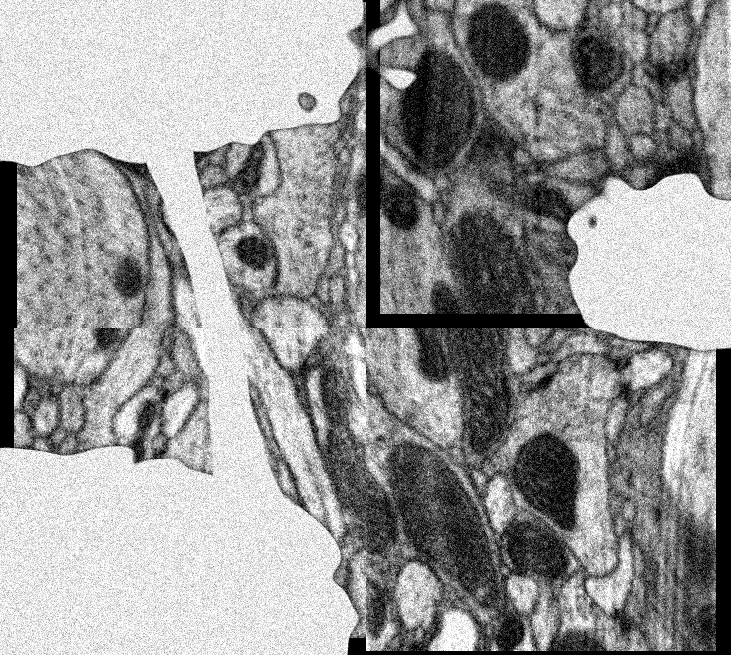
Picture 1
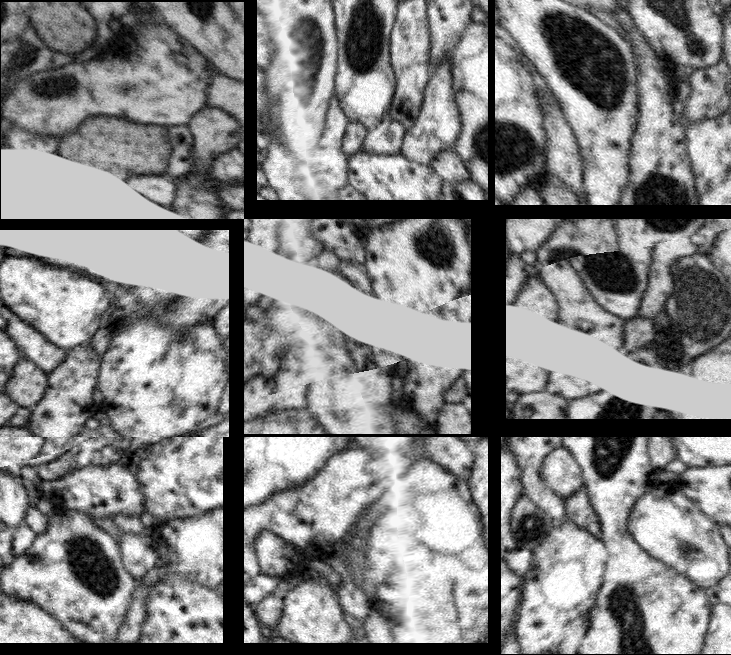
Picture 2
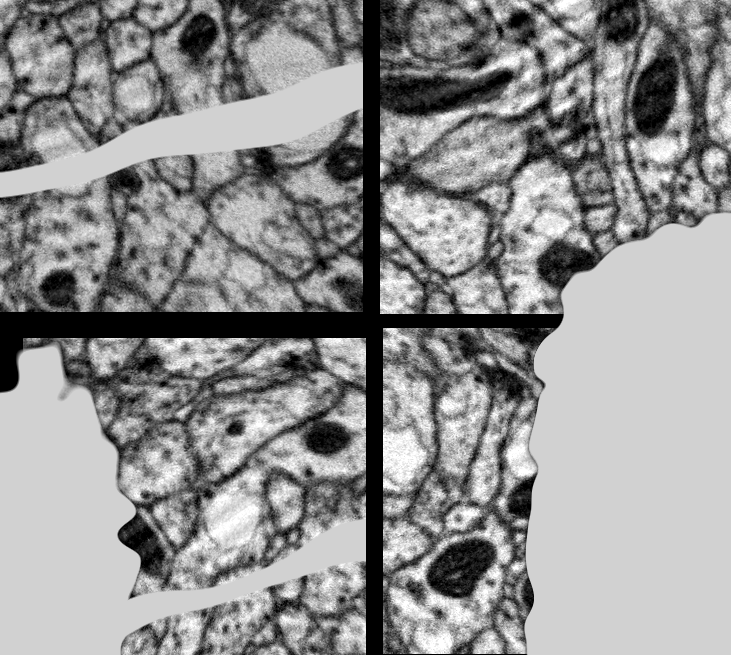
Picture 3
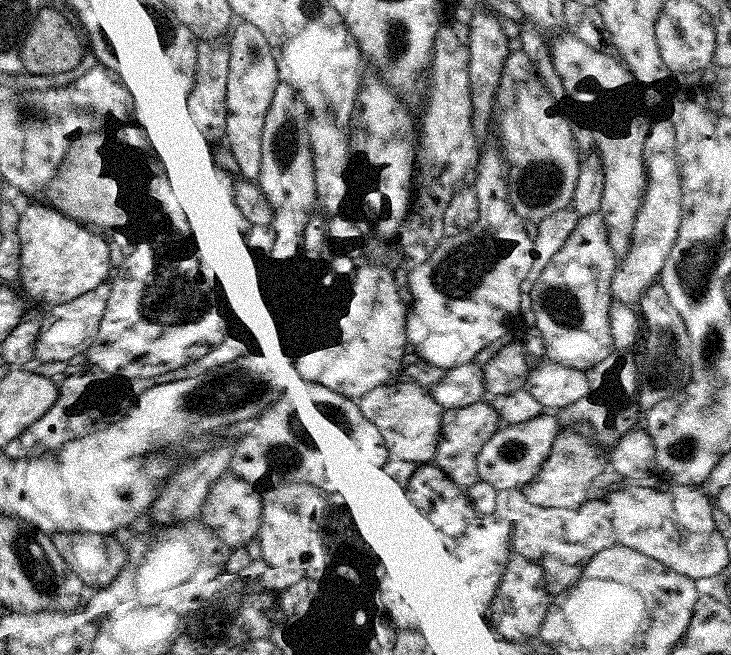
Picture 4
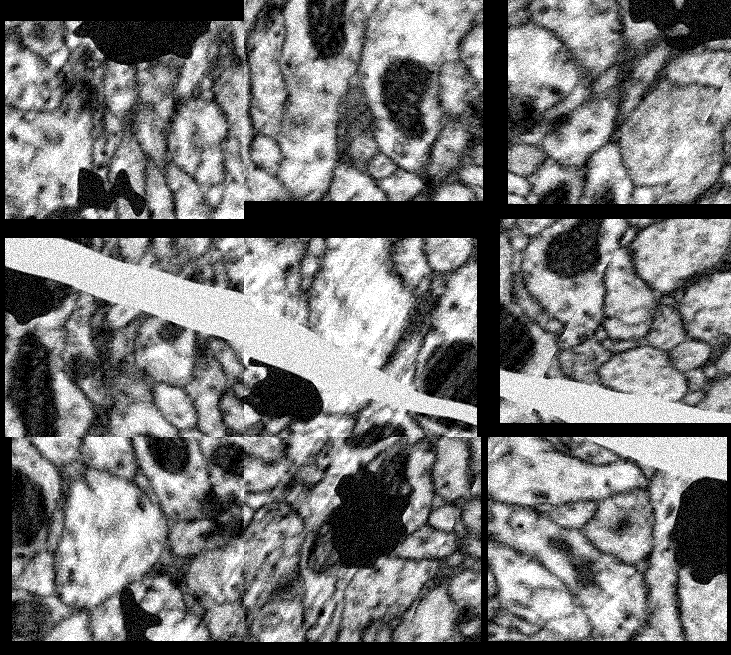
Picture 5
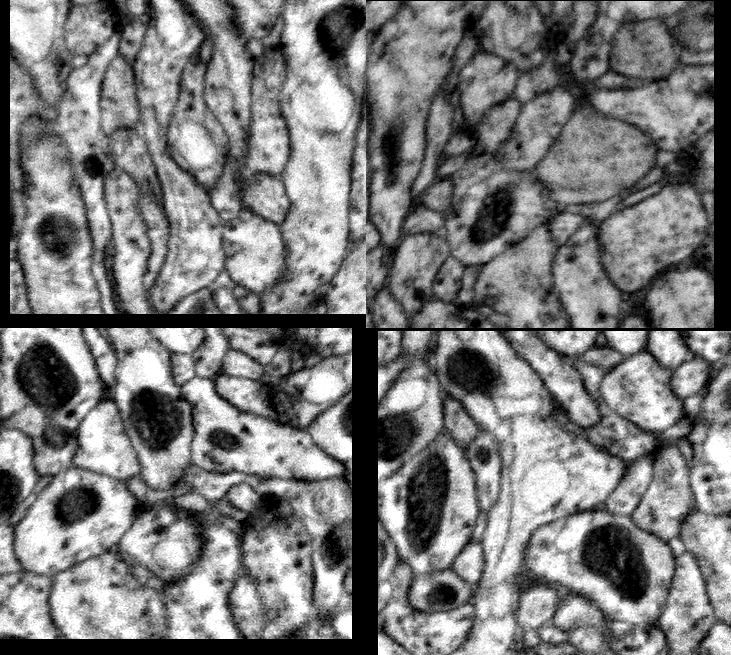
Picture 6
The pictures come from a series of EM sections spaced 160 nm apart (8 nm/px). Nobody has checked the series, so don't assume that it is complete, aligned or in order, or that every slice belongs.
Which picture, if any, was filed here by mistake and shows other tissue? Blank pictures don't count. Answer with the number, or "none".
1

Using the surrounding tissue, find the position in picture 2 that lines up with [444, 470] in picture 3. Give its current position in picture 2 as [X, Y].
[408, 103]

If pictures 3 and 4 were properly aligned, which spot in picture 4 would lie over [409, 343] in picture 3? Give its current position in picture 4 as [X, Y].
[388, 3]

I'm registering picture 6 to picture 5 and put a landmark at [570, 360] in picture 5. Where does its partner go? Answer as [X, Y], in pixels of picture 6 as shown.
[576, 377]

